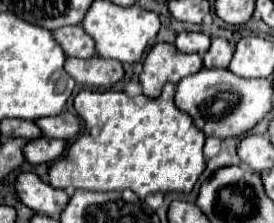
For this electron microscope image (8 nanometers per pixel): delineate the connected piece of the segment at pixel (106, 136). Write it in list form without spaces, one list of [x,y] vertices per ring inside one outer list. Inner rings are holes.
[[[166,84],[160,98],[128,96],[124,92],[90,92],[82,90],[76,94],[76,112],[84,120],[84,130],[70,146],[68,154],[50,166],[50,184],[62,190],[88,190],[88,192],[108,192],[108,190],[132,190],[138,198],[146,198],[152,192],[184,192],[190,194],[196,180],[206,168],[206,158],[202,154],[206,136],[192,122],[188,112],[182,112],[174,104],[174,84]]]

